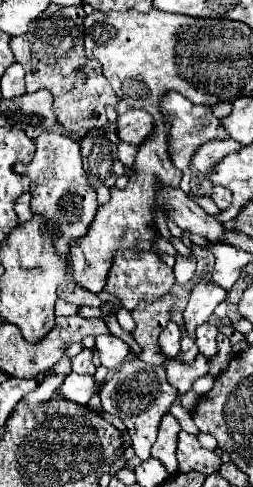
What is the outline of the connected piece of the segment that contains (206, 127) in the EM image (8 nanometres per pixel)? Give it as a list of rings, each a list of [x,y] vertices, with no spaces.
[[[166,92],[164,94],[164,98],[162,98],[162,116],[170,124],[168,136],[166,136],[166,146],[168,146],[170,160],[182,172],[180,189],[186,194],[189,194],[191,190],[191,173],[188,170],[188,166],[190,166],[190,156],[194,154],[194,148],[198,148],[198,144],[204,144],[204,142],[210,142],[210,140],[228,138],[228,132],[220,124],[220,120],[212,114],[212,108],[210,106],[194,104],[194,102],[190,102],[188,98],[184,98],[178,92]]]

